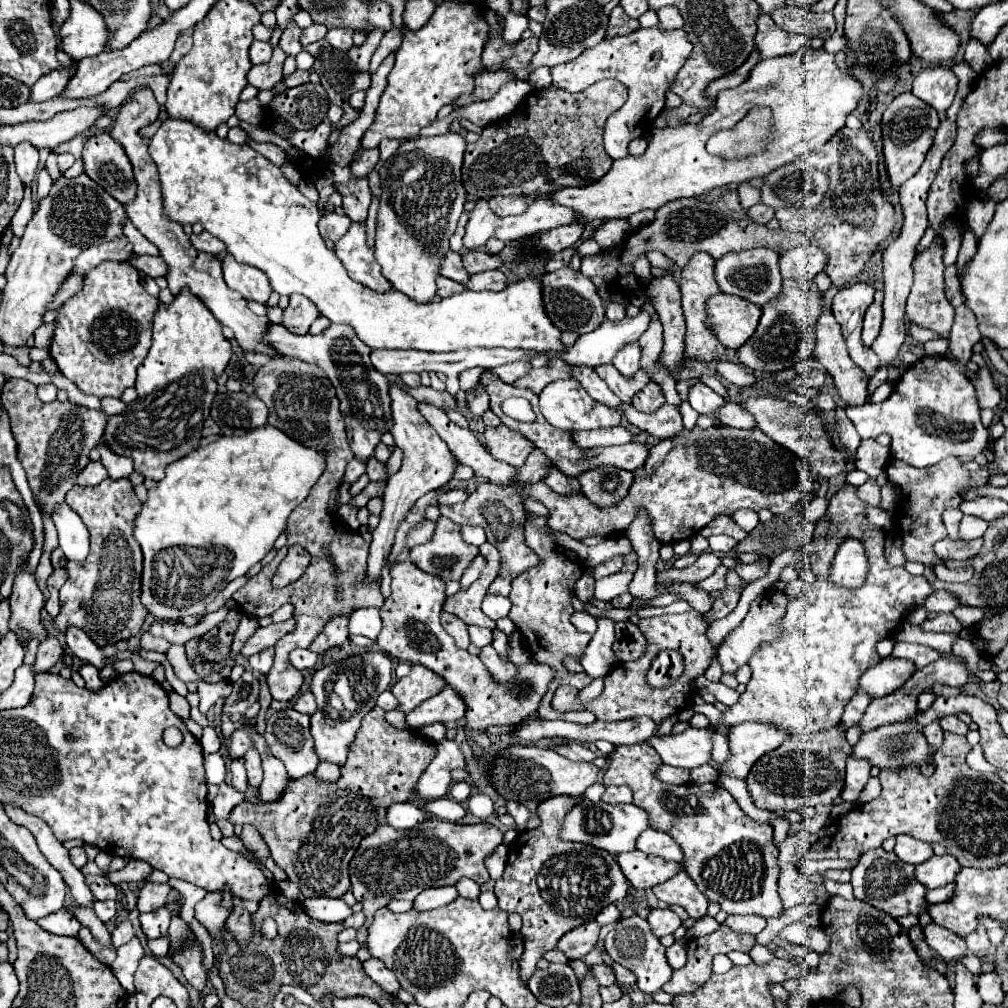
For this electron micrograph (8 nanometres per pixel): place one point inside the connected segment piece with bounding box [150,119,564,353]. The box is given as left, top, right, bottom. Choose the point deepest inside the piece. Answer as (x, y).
(269, 224)

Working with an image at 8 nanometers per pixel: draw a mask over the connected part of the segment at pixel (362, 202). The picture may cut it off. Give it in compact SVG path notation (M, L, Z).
M332 165L332 173L328 173L332 181L336 181L336 191L342 195L342 207L352 223L364 223L368 217L370 207L370 187L368 179L354 179L350 167L336 167Z

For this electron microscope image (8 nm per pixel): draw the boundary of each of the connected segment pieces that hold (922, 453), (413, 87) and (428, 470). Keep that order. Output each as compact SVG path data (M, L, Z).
M966 305L956 307L954 327L950 333L950 351L954 353L958 363L952 363L946 357L924 357L902 375L902 379L894 385L892 395L884 403L864 403L860 407L846 407L846 415L854 423L858 435L862 439L870 439L878 437L880 433L888 433L892 437L890 455L916 467L936 465L948 455L976 457L988 451L990 437L982 423L968 423L968 431L956 429L956 425L966 425L964 413L978 411L976 391L972 381L964 373L964 363L972 355L972 345L980 339L982 335L974 313Z
M442 1L436 7L430 21L422 29L418 29L418 31L406 29L402 35L402 45L396 51L396 65L390 71L388 85L380 97L380 107L376 111L376 119L370 125L370 129L366 131L366 135L362 137L362 147L374 149L380 145L382 139L414 137L418 133L418 129L426 127L428 123L432 123L436 119L436 113L442 105L452 103L462 93L470 93L474 89L476 73L482 73L482 69L484 69L482 49L490 39L488 33L490 33L490 25L484 19L484 7L480 7L472 1L466 1L466 3Z
M392 385L390 397L392 397L392 415L394 415L394 427L390 429L390 433L394 435L396 445L404 451L404 461L402 461L402 469L388 479L388 487L384 491L384 511L380 515L380 525L372 533L374 539L372 539L370 557L368 557L368 577L370 579L380 579L384 555L390 551L390 547L394 543L394 533L396 533L398 525L404 521L410 507L428 491L444 487L452 479L452 475L458 467L458 461L450 453L448 445L440 439L440 435L428 425L428 421L424 421L424 417L416 409L418 401L412 399L406 391L402 391L396 385Z

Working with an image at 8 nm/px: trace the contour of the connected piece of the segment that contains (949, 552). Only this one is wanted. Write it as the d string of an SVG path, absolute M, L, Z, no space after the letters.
M950 537L938 541L934 545L934 551L940 559L956 559L956 561L966 561L972 559L982 547L982 539L974 539L974 541L954 541Z

